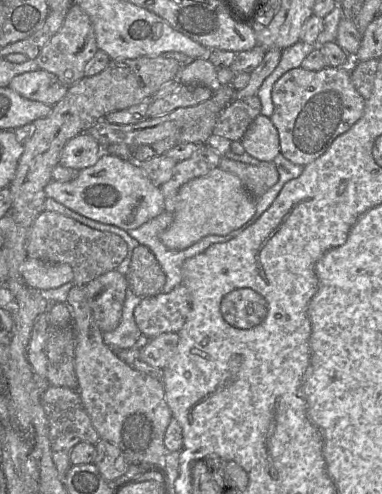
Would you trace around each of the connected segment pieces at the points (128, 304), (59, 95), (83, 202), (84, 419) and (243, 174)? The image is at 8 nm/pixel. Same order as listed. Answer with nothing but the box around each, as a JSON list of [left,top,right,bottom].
[[103,288,142,349],[9,69,69,106],[45,152,165,231],[41,386,100,477],[219,157,279,199]]

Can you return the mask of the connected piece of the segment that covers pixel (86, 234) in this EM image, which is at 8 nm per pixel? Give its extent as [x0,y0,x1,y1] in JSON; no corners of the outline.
[27,210,127,287]

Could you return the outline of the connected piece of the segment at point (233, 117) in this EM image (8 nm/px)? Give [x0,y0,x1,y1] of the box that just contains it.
[213,96,261,141]

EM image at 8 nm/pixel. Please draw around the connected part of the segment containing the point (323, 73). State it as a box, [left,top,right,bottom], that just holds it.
[271,66,366,167]

